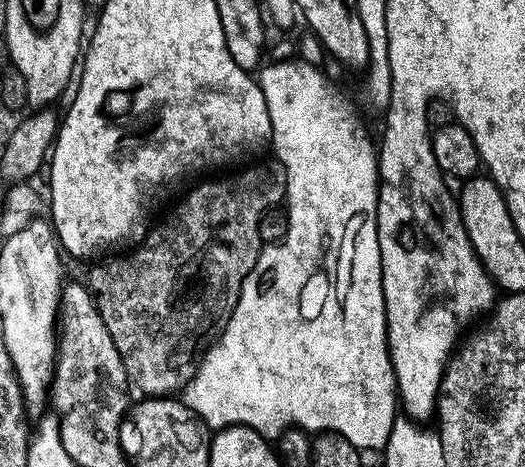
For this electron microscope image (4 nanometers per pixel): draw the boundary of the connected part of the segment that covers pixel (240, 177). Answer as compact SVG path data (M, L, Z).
M257 161L252 165L246 166L244 169L237 169L232 173L222 174L225 175L222 179L206 178L204 181L201 181L206 181L206 183L201 183L198 187L190 186L188 190L176 200L176 203L178 202L177 215L171 216L170 219L163 220L162 223L160 220L156 225L150 227L147 234L145 234L144 243L134 246L128 253L117 253L112 257L102 258L100 261L94 262L92 266L90 266L94 267L89 271L87 286L96 302L99 313L103 317L103 325L107 325L107 333L111 333L111 341L115 341L115 349L119 349L121 360L125 362L125 372L129 374L130 384L132 384L136 390L138 387L138 389L142 391L140 393L142 396L173 397L178 393L184 392L185 386L187 386L189 382L193 380L194 375L197 374L197 364L202 356L204 356L209 344L220 335L221 330L225 328L227 321L233 315L235 305L239 301L239 293L241 292L243 281L247 277L247 273L251 273L251 269L255 269L255 261L259 257L263 246L261 238L259 237L259 221L263 217L265 211L268 211L271 207L278 206L278 204L284 200L285 190L287 189L287 173L285 172L285 166L276 161L270 161L270 163L261 162L262 161Z

